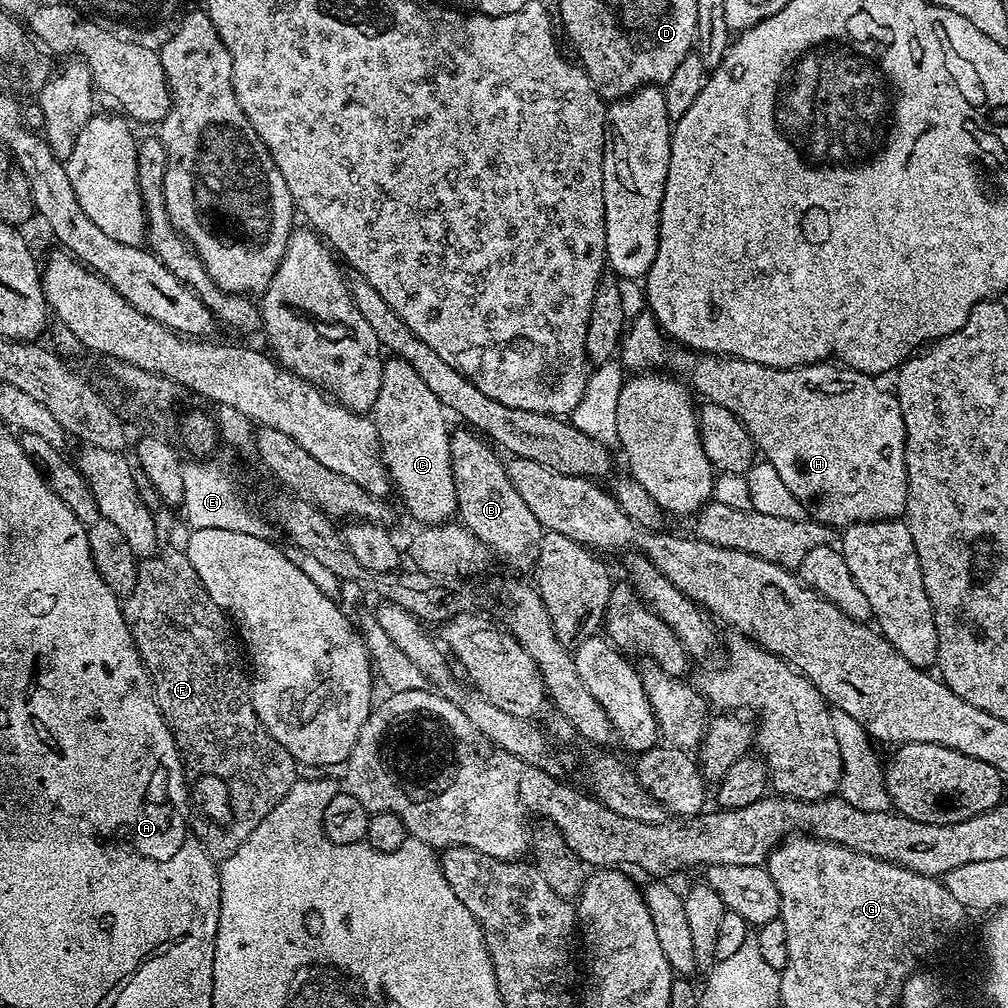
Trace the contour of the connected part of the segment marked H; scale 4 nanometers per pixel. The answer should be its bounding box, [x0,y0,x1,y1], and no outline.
[618,310,908,526]

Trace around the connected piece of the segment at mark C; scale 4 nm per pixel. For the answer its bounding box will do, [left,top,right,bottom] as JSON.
[376,359,457,525]

